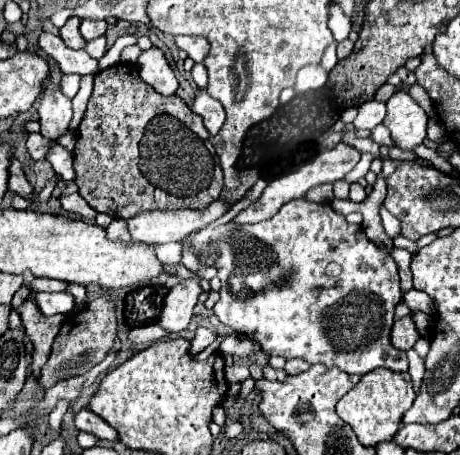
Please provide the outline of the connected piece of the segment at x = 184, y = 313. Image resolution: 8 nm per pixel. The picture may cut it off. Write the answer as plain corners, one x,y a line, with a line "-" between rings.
182,280
180,284
176,284
168,292
160,320
156,324
170,334
186,330
194,316
192,310
198,304
200,294
202,294
202,288
200,288
198,280

